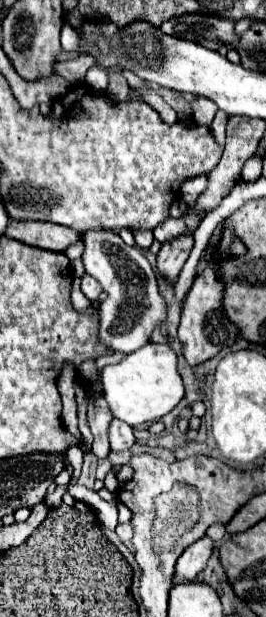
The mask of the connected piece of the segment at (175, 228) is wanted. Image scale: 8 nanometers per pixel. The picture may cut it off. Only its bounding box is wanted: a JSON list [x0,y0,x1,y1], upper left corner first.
[153,215,201,243]

